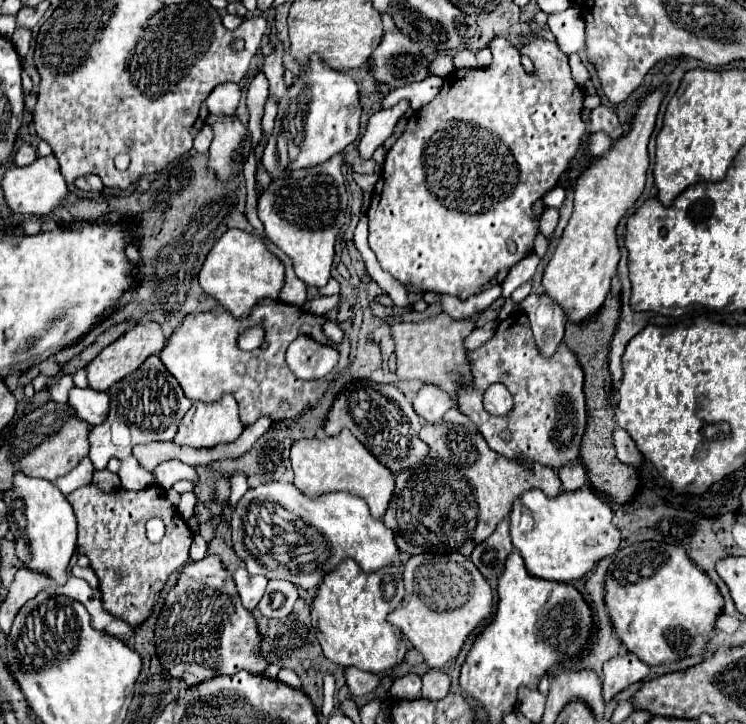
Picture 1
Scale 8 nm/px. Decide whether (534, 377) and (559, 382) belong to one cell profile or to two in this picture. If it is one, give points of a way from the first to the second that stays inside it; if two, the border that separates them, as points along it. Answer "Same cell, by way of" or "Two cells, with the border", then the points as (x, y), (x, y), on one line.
Same cell, by way of (554, 387)

